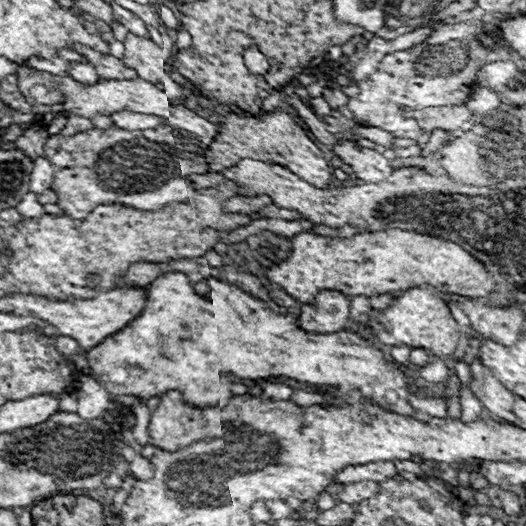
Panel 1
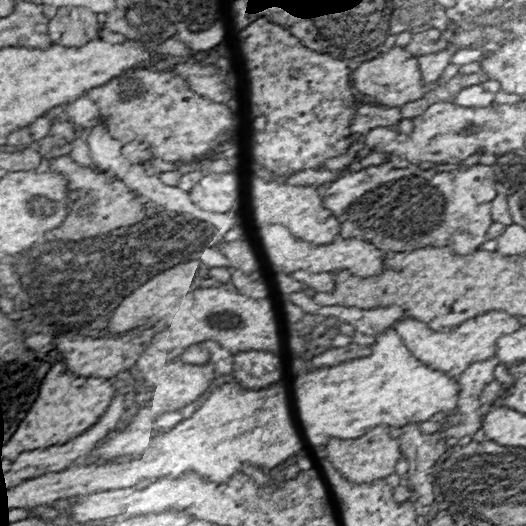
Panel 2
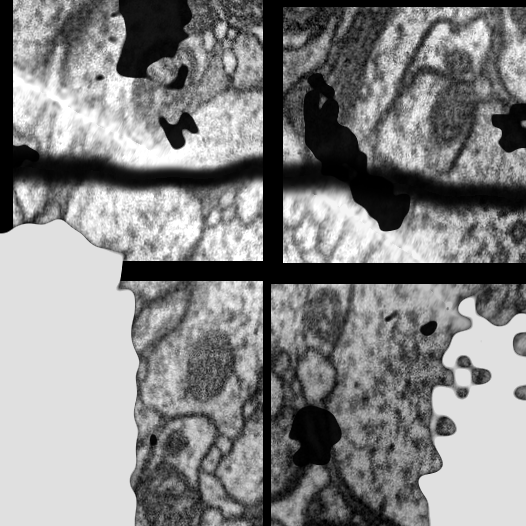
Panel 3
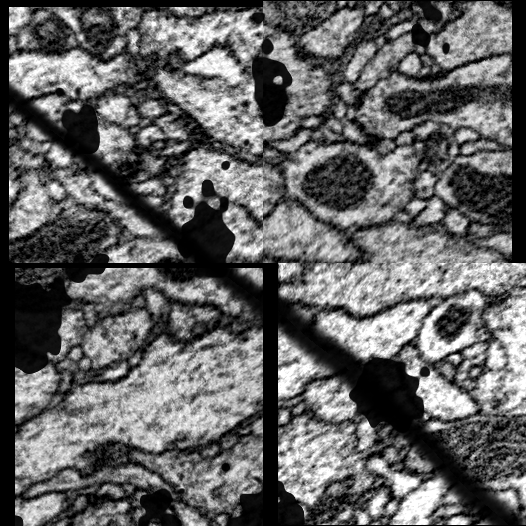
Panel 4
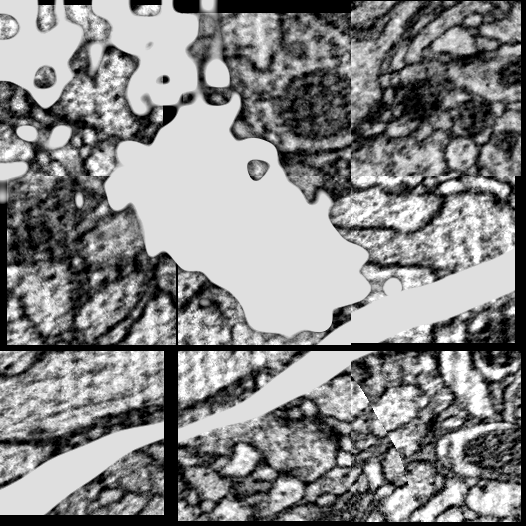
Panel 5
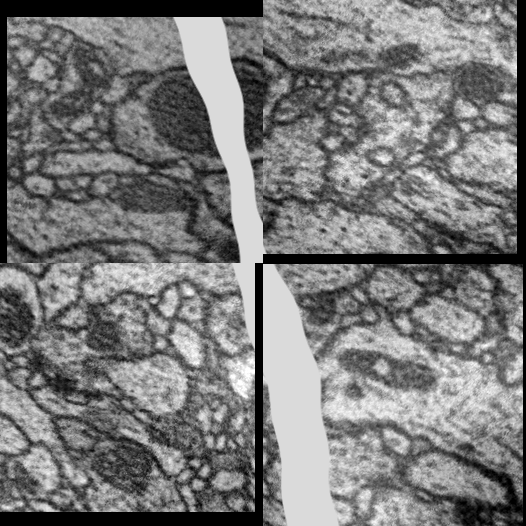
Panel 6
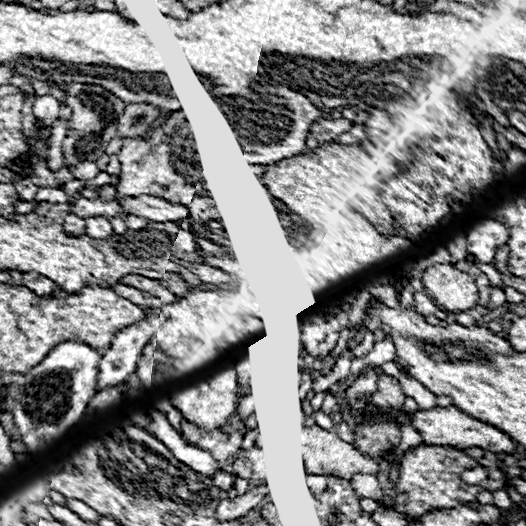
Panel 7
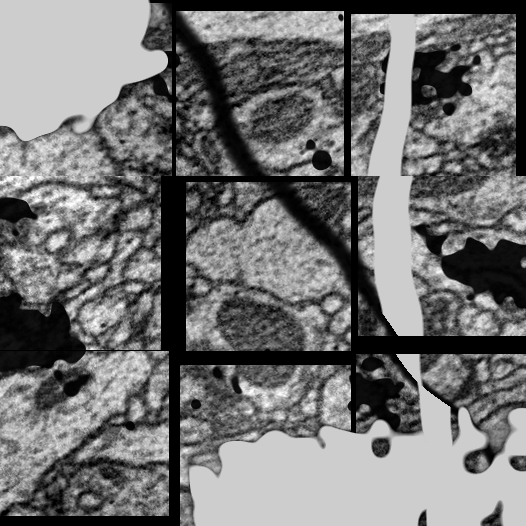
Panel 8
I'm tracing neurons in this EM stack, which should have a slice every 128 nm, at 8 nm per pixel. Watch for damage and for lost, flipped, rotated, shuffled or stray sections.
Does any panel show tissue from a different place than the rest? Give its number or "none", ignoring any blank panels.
3

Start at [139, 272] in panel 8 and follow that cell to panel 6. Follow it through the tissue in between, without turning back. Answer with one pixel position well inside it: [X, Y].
[393, 289]

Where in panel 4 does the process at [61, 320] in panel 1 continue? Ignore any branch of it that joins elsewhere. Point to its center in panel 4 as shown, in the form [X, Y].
[382, 338]

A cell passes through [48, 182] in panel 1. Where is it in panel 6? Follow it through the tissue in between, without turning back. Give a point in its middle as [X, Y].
[63, 163]

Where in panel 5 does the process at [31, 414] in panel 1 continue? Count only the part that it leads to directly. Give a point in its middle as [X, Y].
[471, 394]

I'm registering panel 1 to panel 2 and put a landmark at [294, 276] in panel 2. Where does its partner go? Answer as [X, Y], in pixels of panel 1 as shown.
[249, 205]

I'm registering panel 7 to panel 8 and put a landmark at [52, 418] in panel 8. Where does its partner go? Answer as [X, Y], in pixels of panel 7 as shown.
[505, 391]

